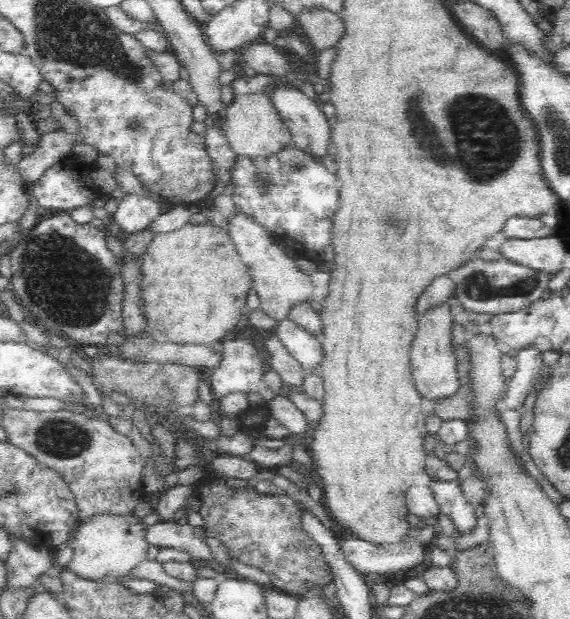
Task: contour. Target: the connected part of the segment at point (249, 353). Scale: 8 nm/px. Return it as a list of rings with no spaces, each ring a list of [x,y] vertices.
[[[239,333],[234,339],[224,340],[223,345],[221,365],[213,370],[213,376],[211,376],[211,382],[209,382],[213,397],[220,399],[225,394],[231,394],[231,392],[255,392],[261,395],[267,403],[273,400],[276,394],[265,385],[262,360],[259,357],[258,347],[255,347],[255,343],[253,343],[253,336]]]

